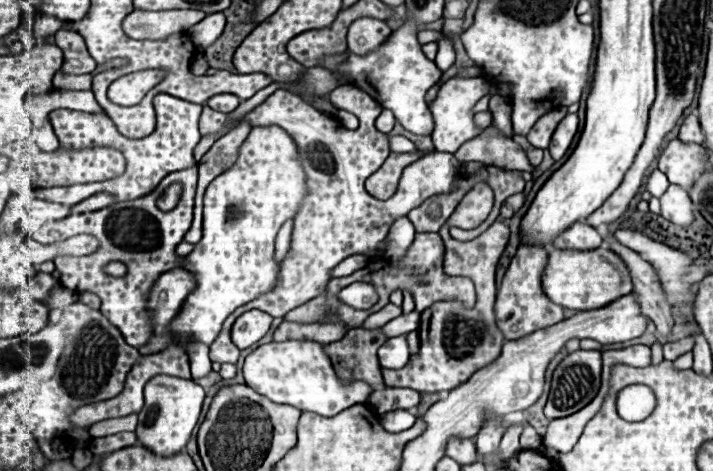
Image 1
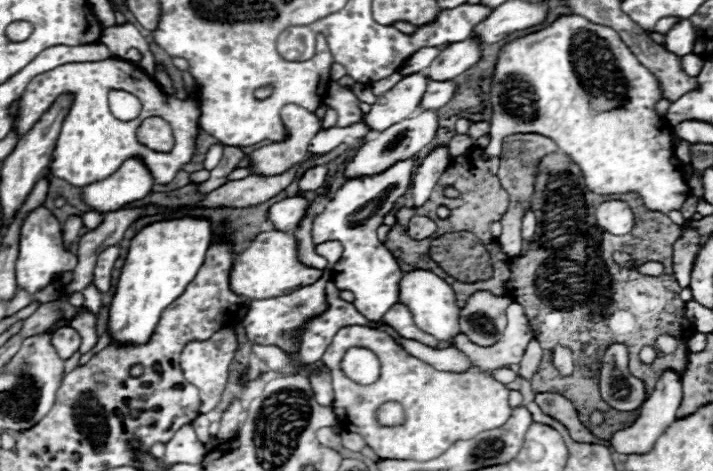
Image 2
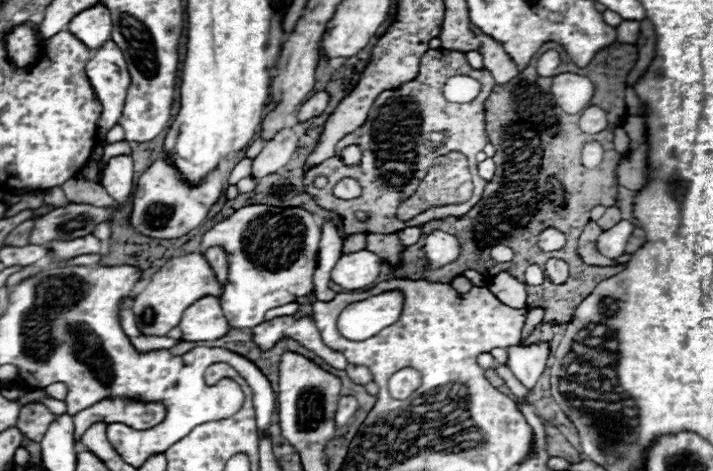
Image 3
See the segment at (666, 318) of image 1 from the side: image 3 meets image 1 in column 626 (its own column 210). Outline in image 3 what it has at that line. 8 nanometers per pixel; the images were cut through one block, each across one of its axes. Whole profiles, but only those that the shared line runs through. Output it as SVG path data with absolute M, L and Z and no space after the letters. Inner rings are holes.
M206 248L204 250L204 258L208 260L210 268L214 270L216 274L216 280L224 286L226 282L226 276L228 276L228 258L226 258L226 252L222 248Z

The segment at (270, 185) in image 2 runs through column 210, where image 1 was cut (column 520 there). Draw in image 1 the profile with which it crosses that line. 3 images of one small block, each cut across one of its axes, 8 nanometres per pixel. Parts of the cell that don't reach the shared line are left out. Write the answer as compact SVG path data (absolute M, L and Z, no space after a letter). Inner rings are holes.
M518 192L518 194L512 194L510 198L506 198L506 202L502 204L502 212L500 216L502 218L510 218L514 212L518 212L524 204L524 192Z

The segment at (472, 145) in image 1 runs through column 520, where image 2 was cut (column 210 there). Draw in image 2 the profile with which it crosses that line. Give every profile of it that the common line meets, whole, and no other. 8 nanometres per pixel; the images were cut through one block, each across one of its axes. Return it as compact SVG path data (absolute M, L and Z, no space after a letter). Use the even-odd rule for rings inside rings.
M214 144L214 146L208 150L206 160L204 160L204 168L206 168L206 170L212 170L212 168L218 166L220 158L222 158L222 150L224 150L224 148L218 146L218 144Z

